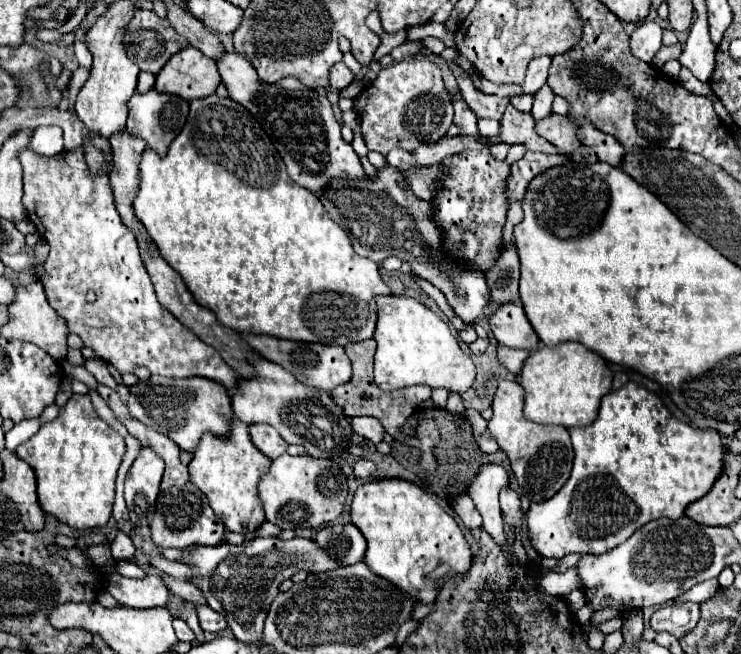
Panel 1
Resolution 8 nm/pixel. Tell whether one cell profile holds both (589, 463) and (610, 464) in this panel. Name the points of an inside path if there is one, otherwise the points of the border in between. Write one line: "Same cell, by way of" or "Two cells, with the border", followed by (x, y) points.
Same cell, by way of (601, 457)

